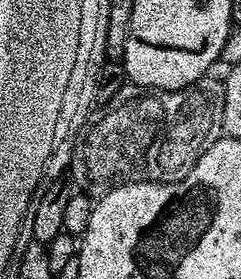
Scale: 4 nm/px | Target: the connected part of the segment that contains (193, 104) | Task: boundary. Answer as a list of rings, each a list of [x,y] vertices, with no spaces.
[[[205,76],[198,79],[194,84],[190,84],[181,90],[149,90],[142,92],[141,87],[125,84],[120,91],[113,96],[103,108],[96,108],[91,111],[88,119],[82,124],[73,142],[72,161],[70,165],[71,181],[77,182],[79,189],[89,196],[99,196],[108,190],[113,190],[115,186],[123,186],[125,182],[180,182],[198,164],[202,152],[210,148],[220,137],[224,125],[222,116],[224,115],[224,84],[219,77]]]

